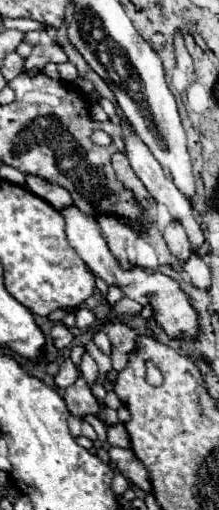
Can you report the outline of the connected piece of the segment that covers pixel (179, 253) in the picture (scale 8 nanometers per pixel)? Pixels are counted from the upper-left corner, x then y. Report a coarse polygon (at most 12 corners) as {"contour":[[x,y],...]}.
{"contour":[[170,222],[162,234],[180,262],[192,256],[180,222]]}

